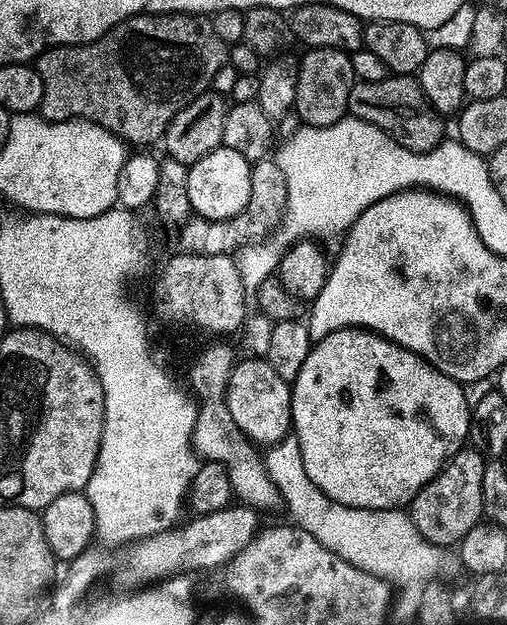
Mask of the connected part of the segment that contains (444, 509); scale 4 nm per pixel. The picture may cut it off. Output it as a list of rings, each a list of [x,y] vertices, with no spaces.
[[[464,447],[444,461],[433,477],[419,487],[412,496],[409,516],[417,531],[430,545],[458,546],[473,527],[484,520],[482,509],[482,473],[485,459],[475,449]]]

